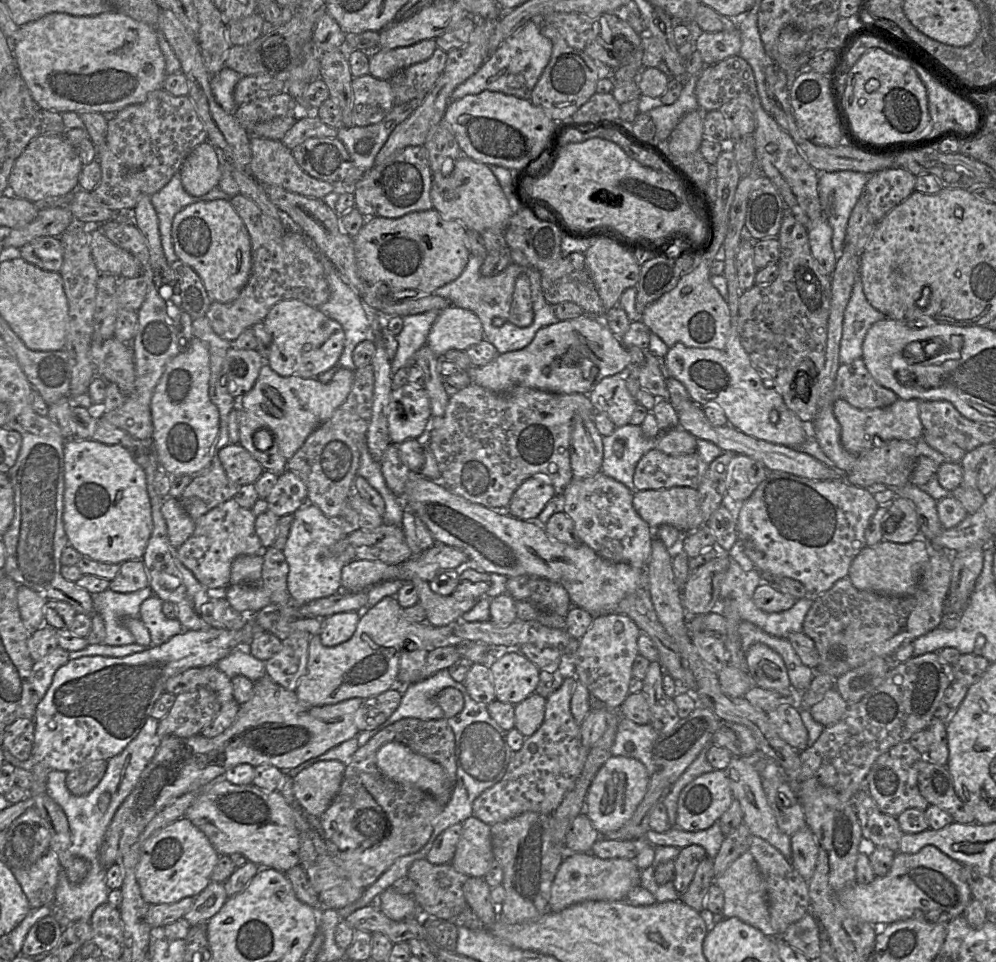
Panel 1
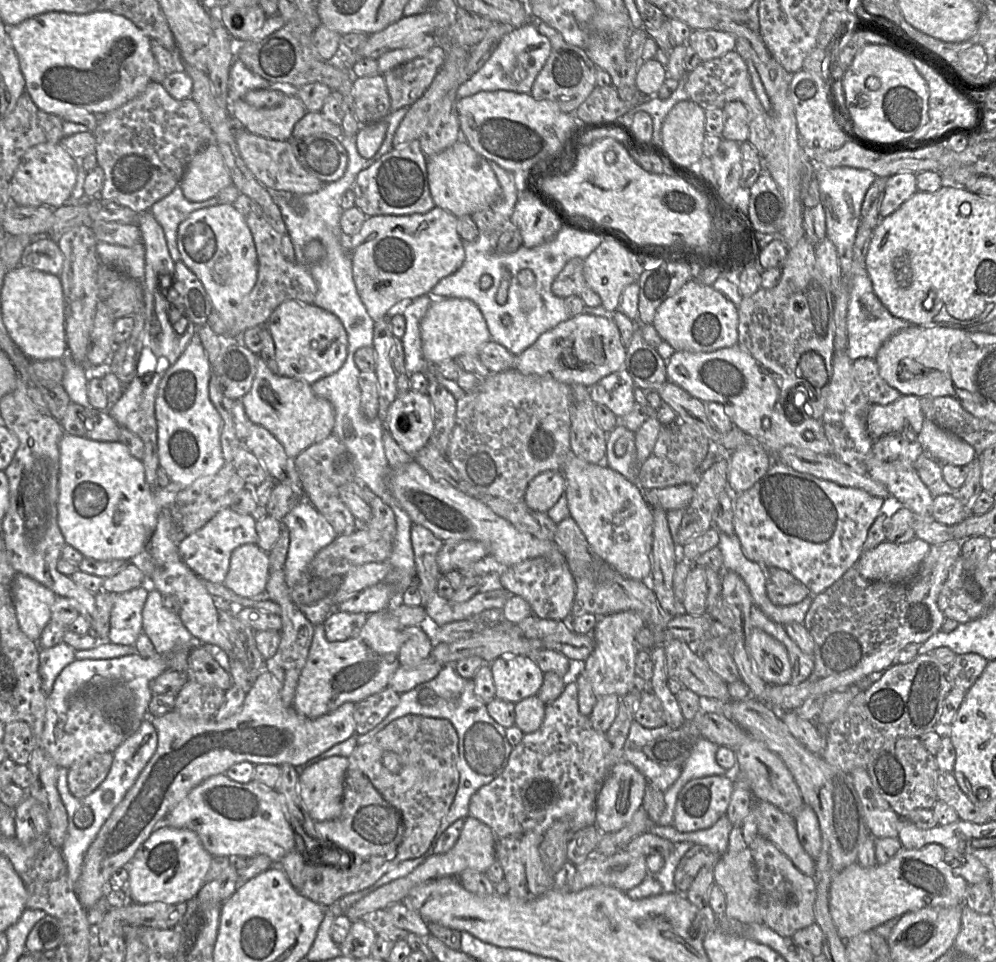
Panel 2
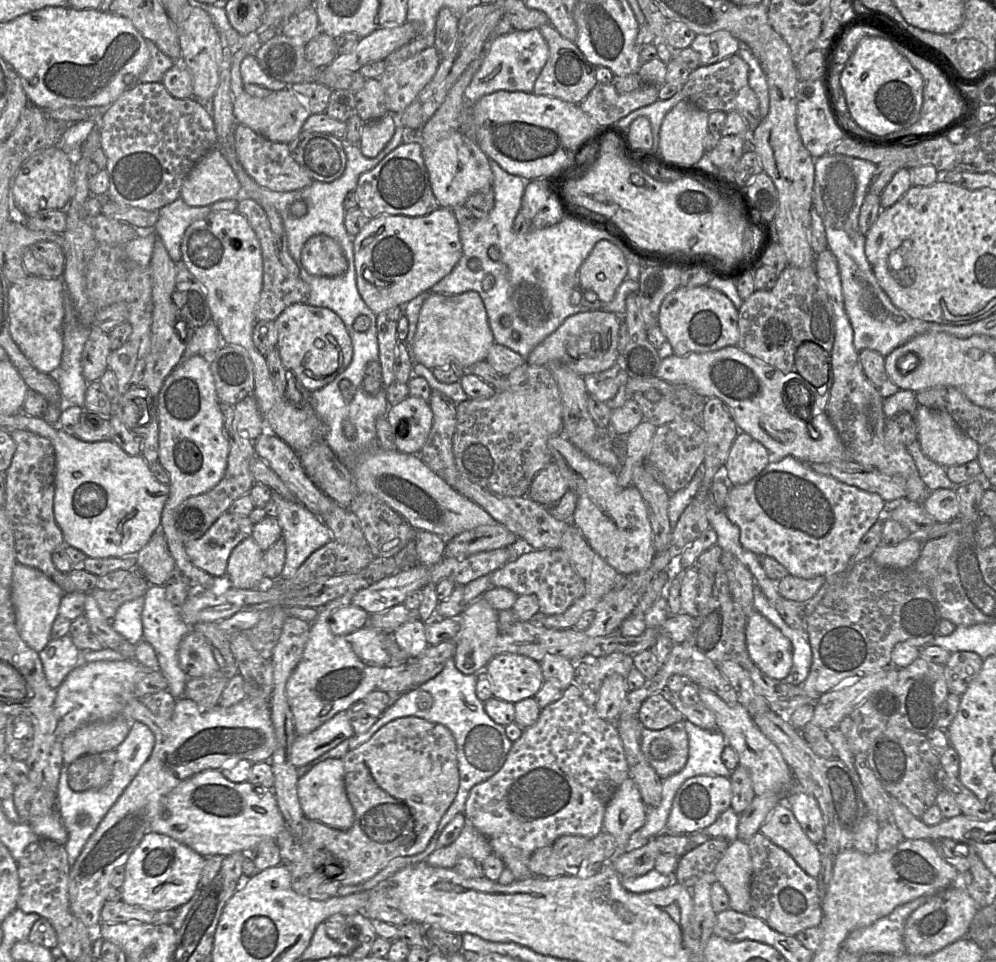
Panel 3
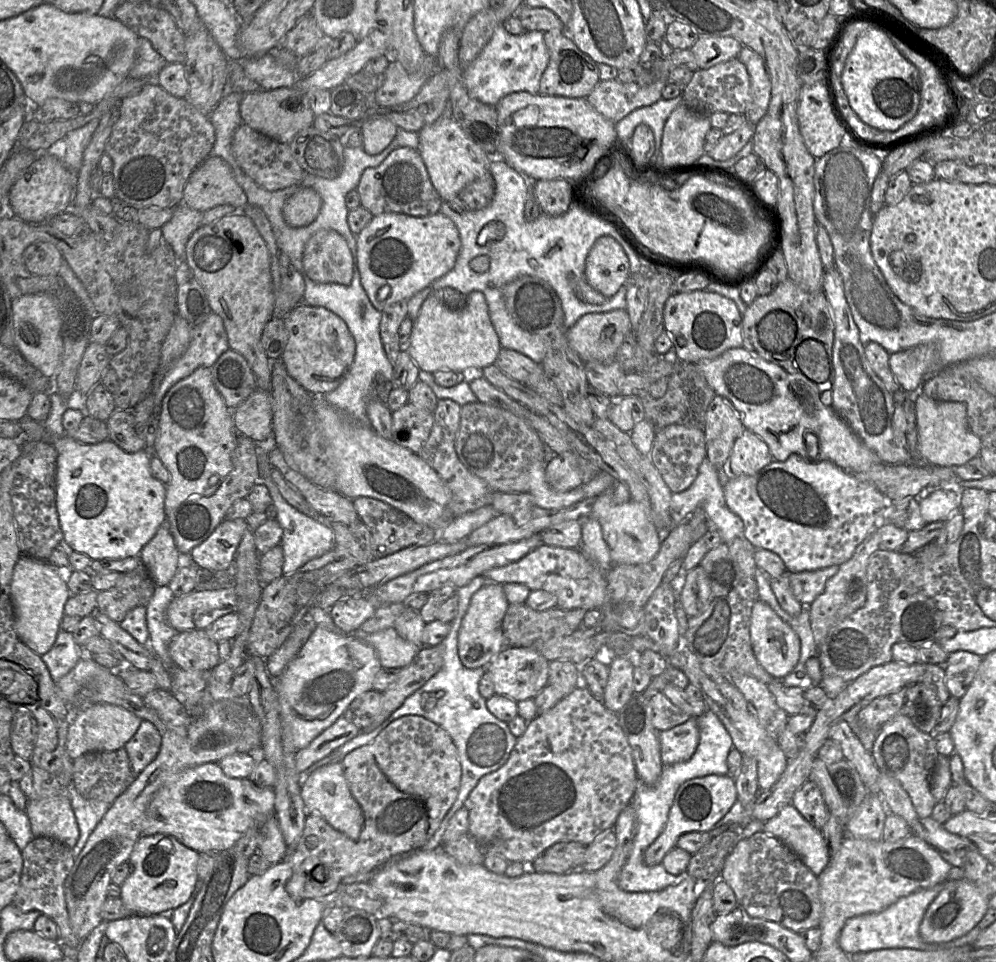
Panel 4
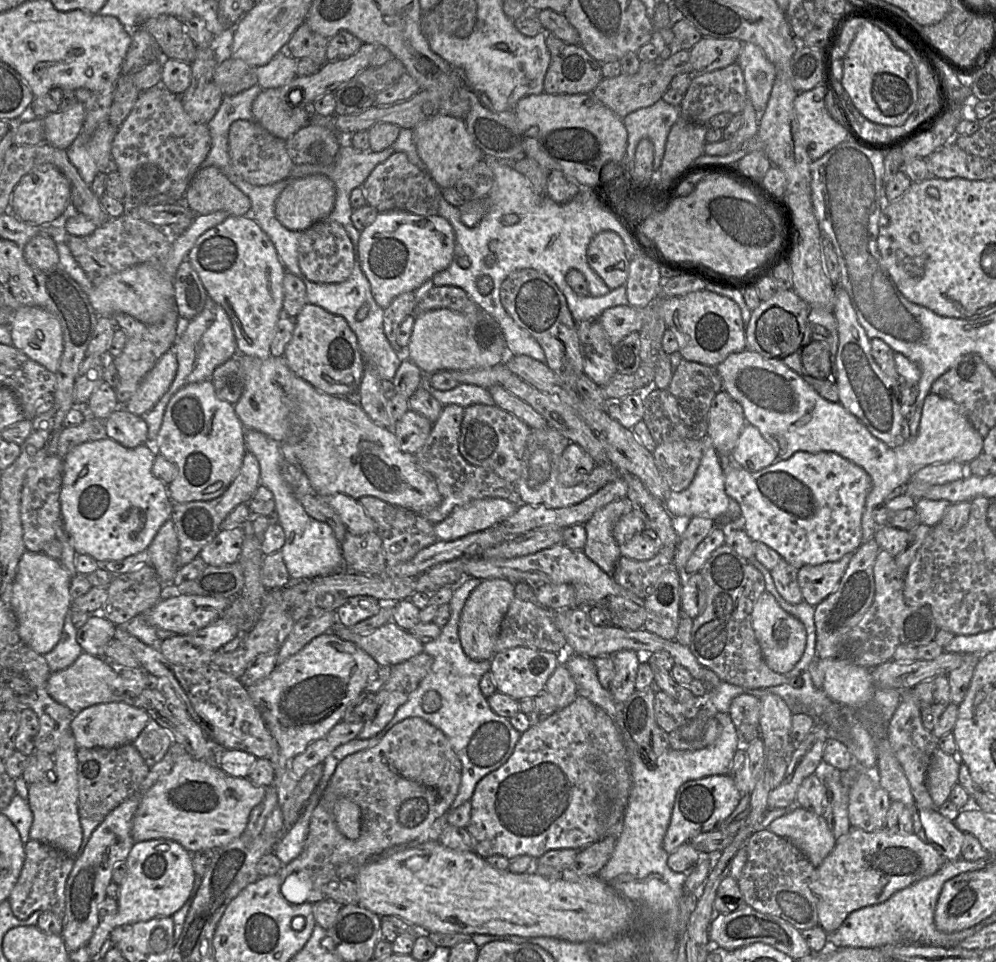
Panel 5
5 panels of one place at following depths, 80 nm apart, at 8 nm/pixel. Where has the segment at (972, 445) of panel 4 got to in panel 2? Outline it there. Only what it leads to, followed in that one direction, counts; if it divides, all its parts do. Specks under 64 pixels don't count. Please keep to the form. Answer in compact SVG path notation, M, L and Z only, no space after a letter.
M926 418L918 439L923 452L940 464L965 466L977 457L975 449L970 444Z

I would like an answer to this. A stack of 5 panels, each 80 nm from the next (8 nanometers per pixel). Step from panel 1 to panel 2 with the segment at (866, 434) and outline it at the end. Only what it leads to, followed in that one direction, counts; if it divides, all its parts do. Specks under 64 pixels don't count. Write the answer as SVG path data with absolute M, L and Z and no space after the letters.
M914 395L900 396L888 405L873 404L870 406L866 428L873 440L910 429L919 434L924 416L920 408L919 397Z

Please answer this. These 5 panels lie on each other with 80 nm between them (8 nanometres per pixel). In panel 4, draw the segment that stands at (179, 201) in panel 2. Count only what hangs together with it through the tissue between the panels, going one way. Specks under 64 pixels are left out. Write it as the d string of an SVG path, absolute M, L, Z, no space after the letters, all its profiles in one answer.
M181 201L173 208L172 218L160 228L163 241L172 247L177 258L184 258L186 243L192 233L201 226L203 213L189 208Z

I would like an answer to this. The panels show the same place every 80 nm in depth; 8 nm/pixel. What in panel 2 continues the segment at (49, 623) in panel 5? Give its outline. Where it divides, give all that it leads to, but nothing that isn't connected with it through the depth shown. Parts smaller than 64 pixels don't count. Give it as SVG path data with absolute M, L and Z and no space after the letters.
M16 573L13 581L13 599L20 629L32 641L38 642L51 620L51 607L57 595L31 577Z

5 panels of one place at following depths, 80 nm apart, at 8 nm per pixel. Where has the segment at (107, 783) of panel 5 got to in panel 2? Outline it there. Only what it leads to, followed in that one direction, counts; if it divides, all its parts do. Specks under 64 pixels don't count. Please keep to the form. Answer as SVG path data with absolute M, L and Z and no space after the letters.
M113 752L100 753L68 769L67 782L75 797L91 794L107 777L113 762Z

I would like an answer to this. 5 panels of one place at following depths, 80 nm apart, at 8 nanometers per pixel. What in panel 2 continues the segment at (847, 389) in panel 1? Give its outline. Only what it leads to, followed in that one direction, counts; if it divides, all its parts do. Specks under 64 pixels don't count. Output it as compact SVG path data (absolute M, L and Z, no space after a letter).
M873 358L854 360L852 375L871 404L888 405L901 396L899 391L889 386L880 376L878 365Z

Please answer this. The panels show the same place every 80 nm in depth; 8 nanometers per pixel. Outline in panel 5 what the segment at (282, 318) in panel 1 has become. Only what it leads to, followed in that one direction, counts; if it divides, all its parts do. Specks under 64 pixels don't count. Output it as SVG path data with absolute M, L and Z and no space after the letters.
M307 303L294 318L295 328L283 357L289 368L317 390L347 397L359 403L358 389L363 377L365 362L357 337L347 321L323 308Z

